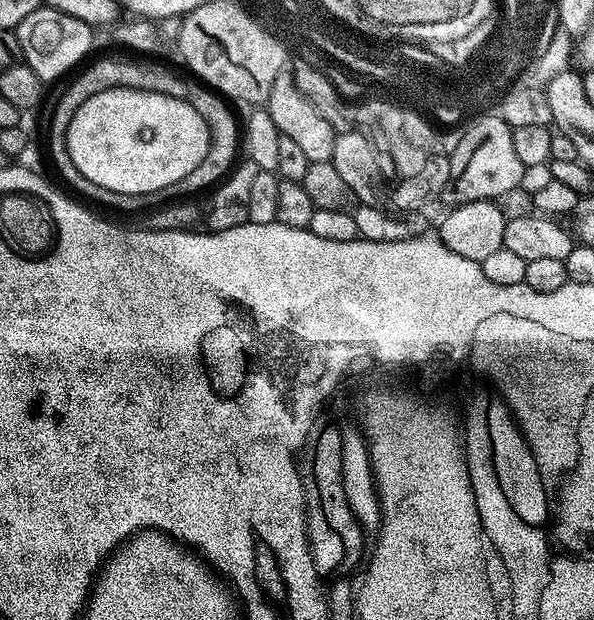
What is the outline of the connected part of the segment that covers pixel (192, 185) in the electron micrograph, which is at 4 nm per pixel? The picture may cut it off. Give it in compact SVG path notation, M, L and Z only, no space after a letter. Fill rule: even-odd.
M74 77L68 83L68 86L62 92L61 99L54 104L53 115L49 118L49 154L53 157L53 162L57 165L58 172L78 190L76 193L82 199L90 198L90 200L85 199L90 203L102 202L103 205L114 206L117 210L142 209L141 211L144 211L146 208L156 208L170 200L176 199L178 196L193 196L196 190L207 189L206 191L208 191L210 188L216 187L238 161L239 124L231 124L231 120L227 116L223 116L221 124L217 124L217 126L215 126L215 122L207 124L209 129L209 151L203 160L203 164L199 164L199 168L195 168L195 172L191 172L191 176L183 176L183 180L179 180L159 192L151 192L150 194L120 194L119 192L111 192L111 188L103 188L99 184L91 184L91 180L87 180L83 176L83 172L79 172L79 168L75 168L75 164L71 160L71 152L67 148L67 128L71 124L69 114L75 116L75 112L79 112L79 108L83 108L84 104L81 100L81 82L77 81ZM144 206L149 207L144 208Z

